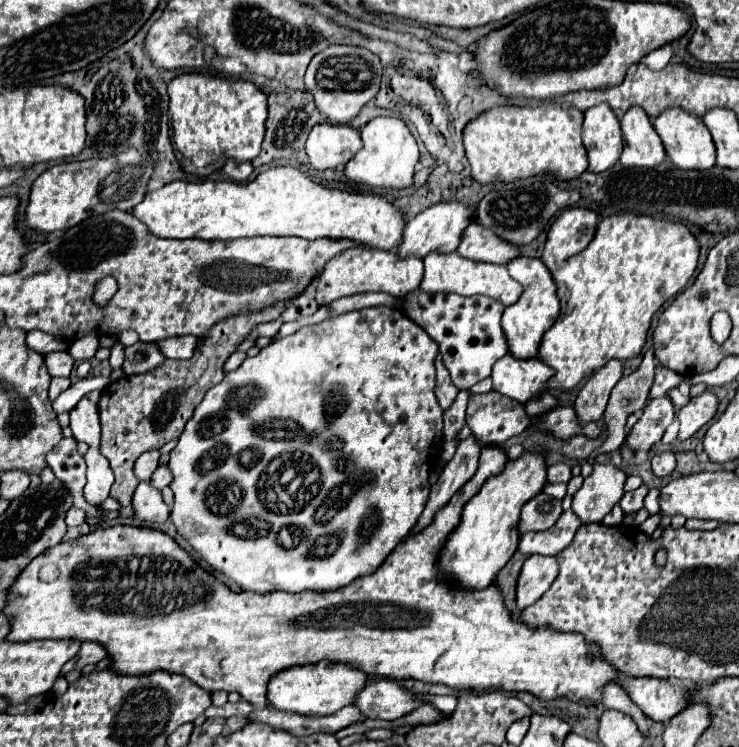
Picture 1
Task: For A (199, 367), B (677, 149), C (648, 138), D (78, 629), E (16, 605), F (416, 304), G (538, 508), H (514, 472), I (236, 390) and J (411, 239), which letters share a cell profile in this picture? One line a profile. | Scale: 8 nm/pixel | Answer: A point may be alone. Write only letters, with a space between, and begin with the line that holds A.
A
B
C
D E
F
G
H
I
J

